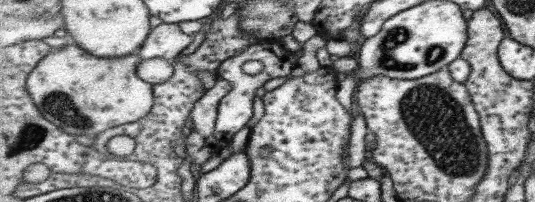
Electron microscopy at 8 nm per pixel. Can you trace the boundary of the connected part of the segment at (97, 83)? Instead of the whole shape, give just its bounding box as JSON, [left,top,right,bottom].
[28,44,156,139]

